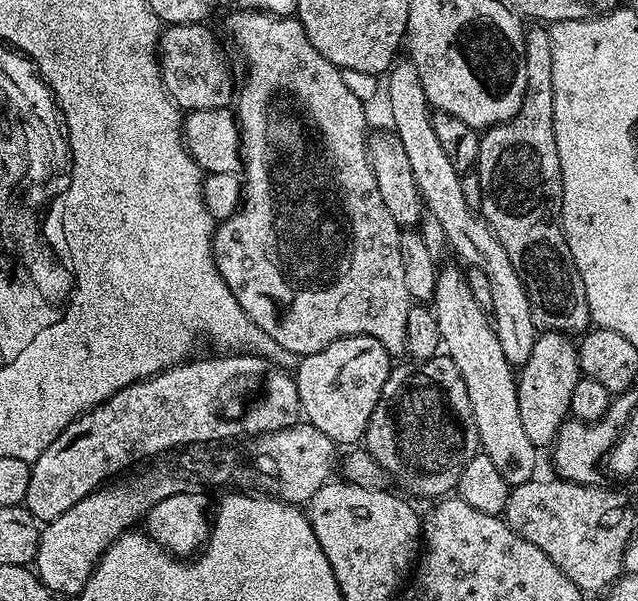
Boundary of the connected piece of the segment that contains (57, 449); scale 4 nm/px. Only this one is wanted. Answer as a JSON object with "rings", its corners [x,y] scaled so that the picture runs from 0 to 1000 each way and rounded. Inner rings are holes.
{"rings":[[[359,586],[346,594],[353,596],[315,596],[310,602],[292,599],[282,609],[238,622],[223,636],[180,652],[147,682],[125,689],[111,705],[105,705],[105,712],[99,712],[89,730],[74,739],[74,745],[47,774],[49,799],[42,805],[42,825],[36,837],[39,847],[50,852],[60,870],[69,872],[99,859],[105,845],[118,845],[124,832],[196,785],[188,782],[226,762],[240,762],[257,749],[271,749],[276,742],[295,745],[304,739],[346,739],[362,732],[356,729],[381,722],[423,722],[473,700],[466,631],[448,611],[436,609],[408,589]]]}

